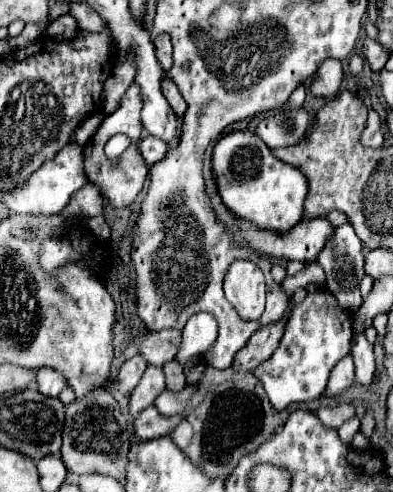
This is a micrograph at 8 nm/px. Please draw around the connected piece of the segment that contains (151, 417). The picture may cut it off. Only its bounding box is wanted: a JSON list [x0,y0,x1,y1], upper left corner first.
[133,407,179,441]

